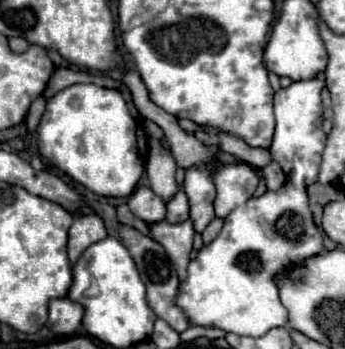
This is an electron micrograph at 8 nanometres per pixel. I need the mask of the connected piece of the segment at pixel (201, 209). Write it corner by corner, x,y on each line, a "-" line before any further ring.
212,167
188,169
184,179
184,191
190,199
190,219
194,223
194,231
202,233
206,225
214,219
212,201
216,195
216,187
212,183

